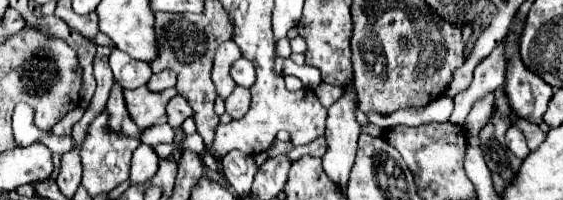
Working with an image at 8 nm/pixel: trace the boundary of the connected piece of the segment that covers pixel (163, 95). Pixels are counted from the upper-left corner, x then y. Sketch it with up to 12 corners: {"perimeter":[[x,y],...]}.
{"perimeter":[[176,87],[152,93],[124,91],[130,117],[140,129],[166,123]]}

